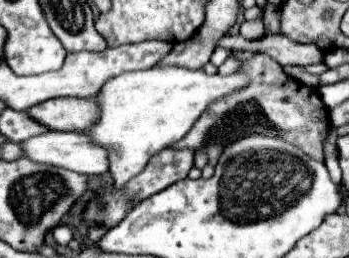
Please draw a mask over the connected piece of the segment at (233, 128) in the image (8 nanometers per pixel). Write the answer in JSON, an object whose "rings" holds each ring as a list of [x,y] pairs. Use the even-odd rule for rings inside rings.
{"rings":[[[253,54],[249,60],[241,64],[237,72],[243,72],[249,78],[249,86],[209,104],[205,114],[201,114],[201,118],[193,124],[193,130],[189,130],[189,134],[181,138],[181,142],[177,142],[177,146],[173,148],[201,148],[209,156],[209,162],[215,164],[221,150],[229,142],[237,140],[243,134],[257,132],[283,138],[285,142],[299,146],[309,156],[323,160],[321,140],[329,130],[329,120],[327,108],[321,102],[319,92],[287,76],[283,68],[277,62],[273,62],[267,54]]]}

